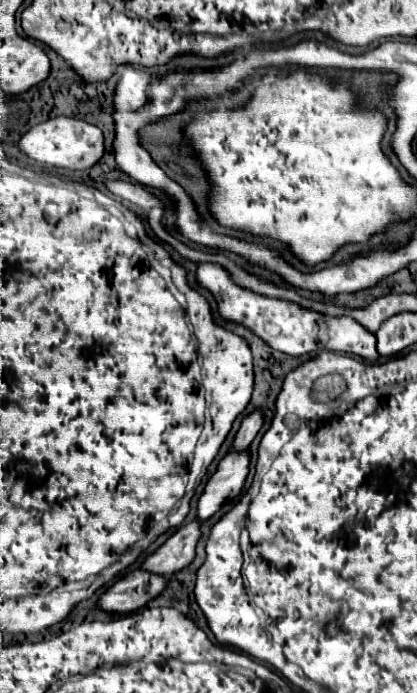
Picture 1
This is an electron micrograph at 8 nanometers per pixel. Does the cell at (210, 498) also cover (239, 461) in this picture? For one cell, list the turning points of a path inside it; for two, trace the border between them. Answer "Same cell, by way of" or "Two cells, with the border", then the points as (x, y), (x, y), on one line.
Same cell, by way of (232, 480)

